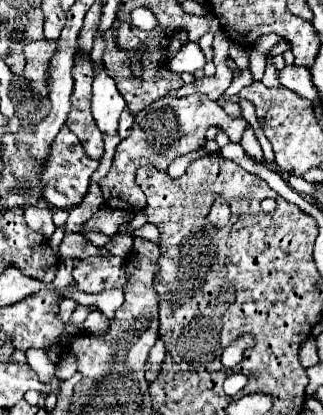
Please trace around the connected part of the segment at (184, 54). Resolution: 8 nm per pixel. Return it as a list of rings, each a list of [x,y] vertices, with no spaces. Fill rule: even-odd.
[[[187,42],[183,48],[175,54],[175,58],[169,60],[169,66],[173,72],[195,72],[205,66],[205,54],[199,48],[199,42]]]

